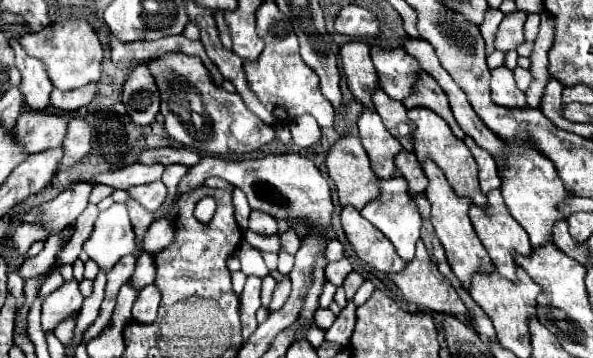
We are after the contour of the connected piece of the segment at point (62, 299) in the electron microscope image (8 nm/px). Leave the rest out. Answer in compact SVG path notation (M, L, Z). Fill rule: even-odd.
M77 280L65 282L59 290L51 292L43 302L43 310L41 310L43 330L47 334L53 332L59 322L75 316L81 310L81 304L83 304L83 296L79 292Z

